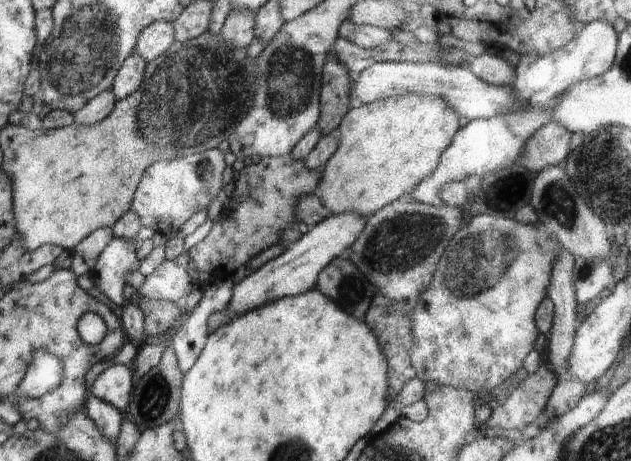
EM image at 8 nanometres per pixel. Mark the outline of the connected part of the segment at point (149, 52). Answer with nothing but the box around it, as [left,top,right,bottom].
[132,21,174,64]

